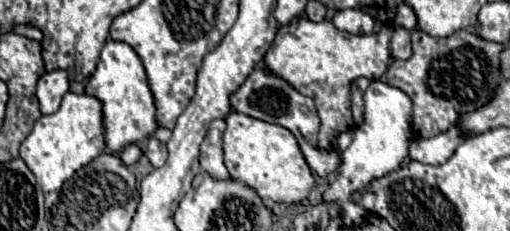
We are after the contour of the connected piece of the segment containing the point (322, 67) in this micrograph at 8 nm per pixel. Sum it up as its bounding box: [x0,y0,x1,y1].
[262,16,392,150]

